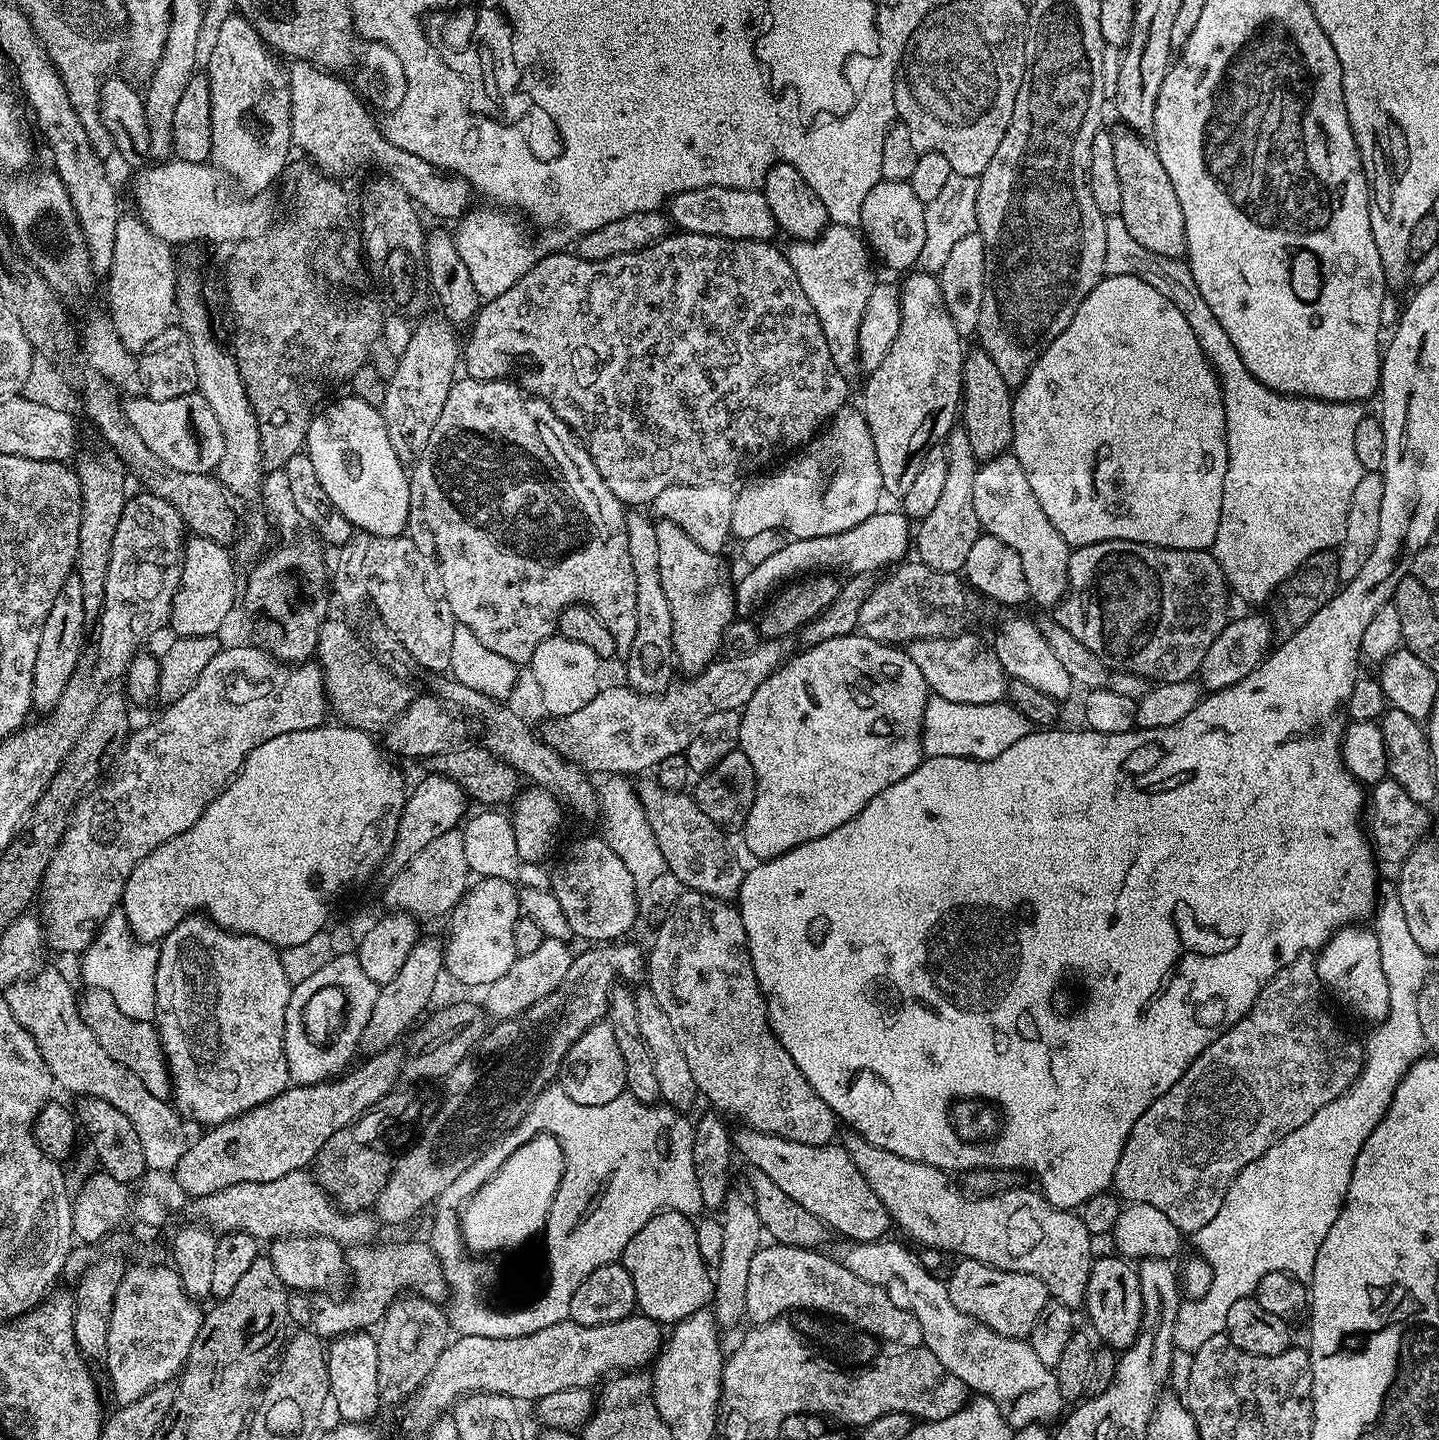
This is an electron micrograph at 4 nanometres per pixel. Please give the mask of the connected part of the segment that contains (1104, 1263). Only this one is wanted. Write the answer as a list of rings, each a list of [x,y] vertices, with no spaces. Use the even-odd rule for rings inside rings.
[[[1119,1255],[1093,1259],[1090,1282],[1086,1286],[1083,1307],[1088,1308],[1091,1331],[1101,1336],[1103,1343],[1113,1350],[1128,1348],[1138,1338],[1142,1326],[1142,1286],[1140,1274],[1135,1267],[1127,1264],[1127,1259]]]

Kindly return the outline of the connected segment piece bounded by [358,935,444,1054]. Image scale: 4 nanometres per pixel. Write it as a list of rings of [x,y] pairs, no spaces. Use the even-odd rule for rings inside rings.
[[[427,936],[416,941],[406,962],[402,962],[398,974],[390,978],[390,982],[379,985],[377,1004],[370,1008],[364,1029],[359,1029],[358,1032],[360,1048],[363,1051],[366,1050],[365,1053],[373,1054],[381,1052],[384,1048],[393,1047],[399,1041],[396,1039],[408,1027],[411,1029],[429,1011],[428,1003],[431,1002],[432,995],[436,992],[436,983],[439,982],[444,972],[444,949],[441,941],[438,942],[434,937]]]

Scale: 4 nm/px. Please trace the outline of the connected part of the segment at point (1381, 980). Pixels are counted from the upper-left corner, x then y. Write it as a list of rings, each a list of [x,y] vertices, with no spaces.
[[[1368,926],[1337,928],[1319,949],[1315,957],[1320,982],[1352,1012],[1364,1020],[1379,1022],[1390,1010],[1390,988],[1386,986],[1386,973],[1382,970],[1382,954],[1378,954],[1378,938]]]

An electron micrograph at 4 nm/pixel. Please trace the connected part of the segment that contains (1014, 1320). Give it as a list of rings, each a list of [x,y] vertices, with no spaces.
[[[964,1258],[959,1263],[953,1270],[952,1277],[947,1277],[946,1280],[950,1302],[954,1302],[958,1310],[970,1314],[998,1334],[1015,1340],[1027,1338],[1034,1330],[1038,1314],[1042,1314],[1042,1306],[1046,1306],[1050,1298],[1044,1283],[1036,1276],[1003,1272],[1000,1268],[992,1268],[977,1260]]]

